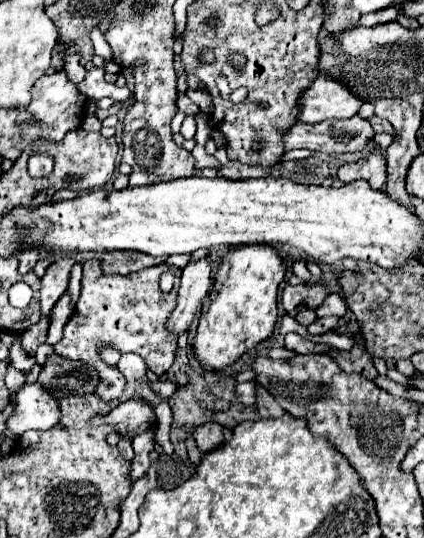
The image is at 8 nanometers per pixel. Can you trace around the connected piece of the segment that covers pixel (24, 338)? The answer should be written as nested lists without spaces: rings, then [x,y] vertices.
[[[41,317],[39,323],[31,325],[25,333],[21,333],[21,347],[27,355],[35,355],[37,347],[45,343],[47,339],[47,327],[49,327],[49,317]]]

